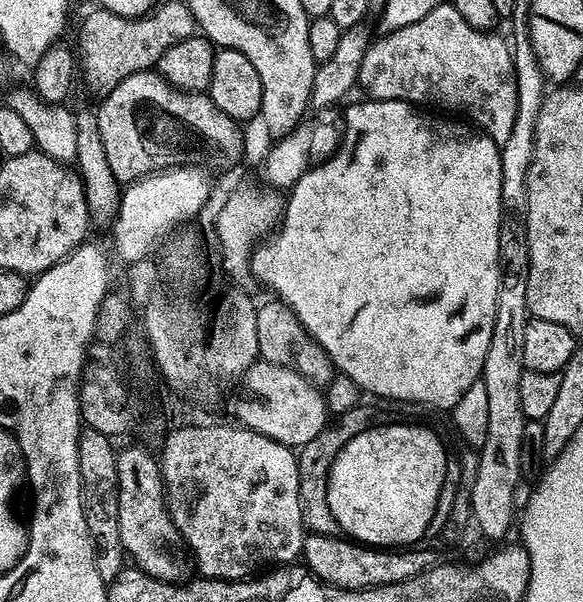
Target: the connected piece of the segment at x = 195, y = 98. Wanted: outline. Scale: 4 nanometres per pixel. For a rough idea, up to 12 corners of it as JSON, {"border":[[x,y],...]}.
{"border":[[157,70],[96,107],[123,185],[183,165],[234,163],[242,131],[209,94]]}

